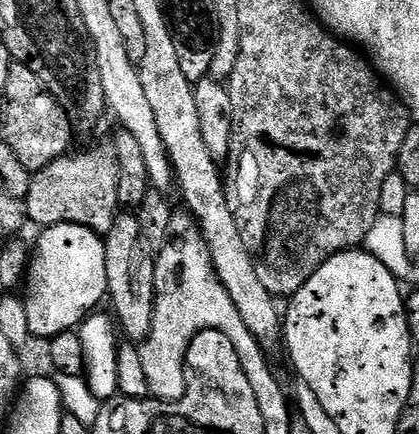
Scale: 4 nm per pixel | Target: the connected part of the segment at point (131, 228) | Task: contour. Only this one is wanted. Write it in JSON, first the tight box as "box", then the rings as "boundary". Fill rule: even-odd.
{"box":[105,214,155,345],"boundary":[[[120,214],[115,220],[113,229],[109,229],[105,237],[105,277],[109,303],[111,299],[110,310],[117,320],[122,338],[128,344],[141,345],[150,337],[153,329],[155,255],[142,235],[138,214]]]}

